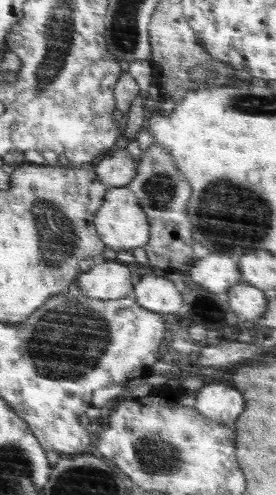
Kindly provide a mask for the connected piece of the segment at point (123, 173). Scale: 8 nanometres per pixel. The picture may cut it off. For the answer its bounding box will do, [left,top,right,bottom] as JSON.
[97,145,140,187]

